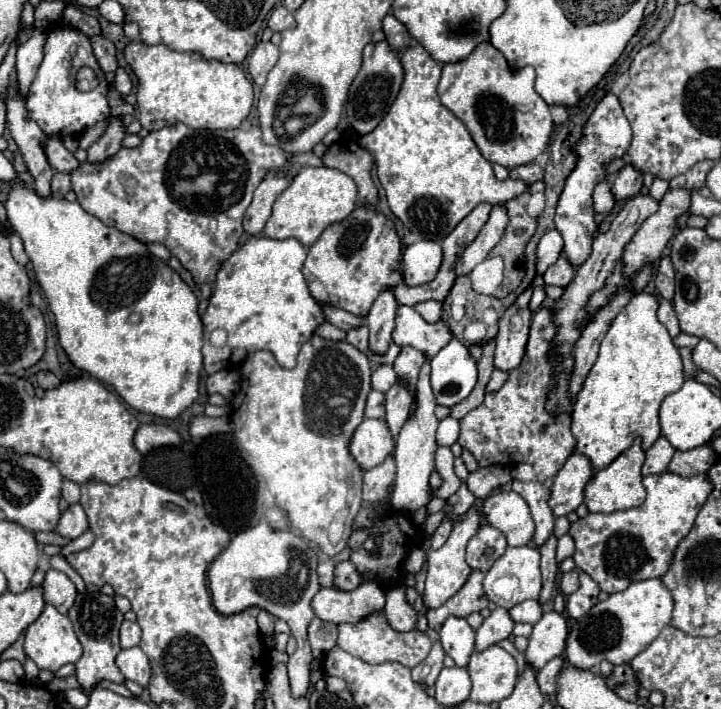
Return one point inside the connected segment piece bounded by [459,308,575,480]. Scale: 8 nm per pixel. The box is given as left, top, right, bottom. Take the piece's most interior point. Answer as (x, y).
(511, 426)

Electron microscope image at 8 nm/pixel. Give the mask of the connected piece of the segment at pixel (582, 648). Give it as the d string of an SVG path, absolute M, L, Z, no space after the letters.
M641 580L623 592L611 594L605 602L597 602L587 616L571 622L567 636L567 660L575 668L595 668L603 658L611 664L627 664L643 652L659 632L671 622L673 598L661 580Z

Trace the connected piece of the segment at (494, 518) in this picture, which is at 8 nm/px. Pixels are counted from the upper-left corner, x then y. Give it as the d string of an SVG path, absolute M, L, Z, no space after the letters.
M501 490L485 498L483 518L501 530L509 546L525 546L531 542L535 524L527 502L513 490Z

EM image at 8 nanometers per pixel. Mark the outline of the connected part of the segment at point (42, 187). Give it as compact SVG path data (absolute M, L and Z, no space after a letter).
M17 86L9 88L7 94L7 124L11 130L13 140L17 142L23 160L27 164L27 170L35 178L35 190L41 196L51 196L51 176L53 168L47 162L43 142L47 140L47 134L27 116L25 102L19 98Z

